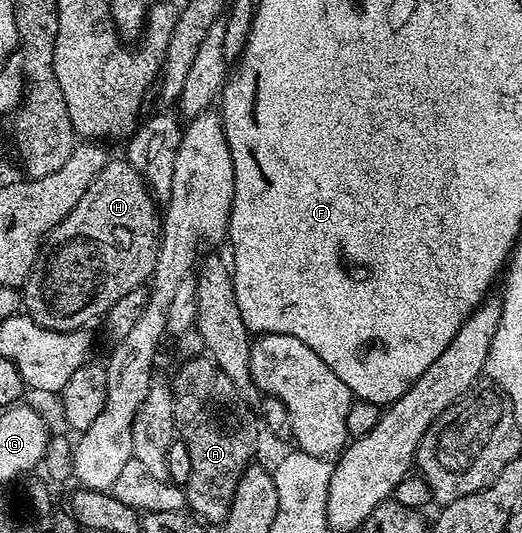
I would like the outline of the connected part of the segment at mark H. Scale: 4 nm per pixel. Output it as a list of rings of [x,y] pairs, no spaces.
[[[110,159],[99,170],[95,182],[87,186],[87,194],[75,202],[75,210],[49,231],[33,273],[23,285],[23,308],[41,328],[56,332],[75,332],[84,329],[92,320],[100,321],[106,312],[130,290],[142,287],[152,277],[157,261],[157,243],[161,241],[159,205],[141,175],[131,167],[128,159]]]

